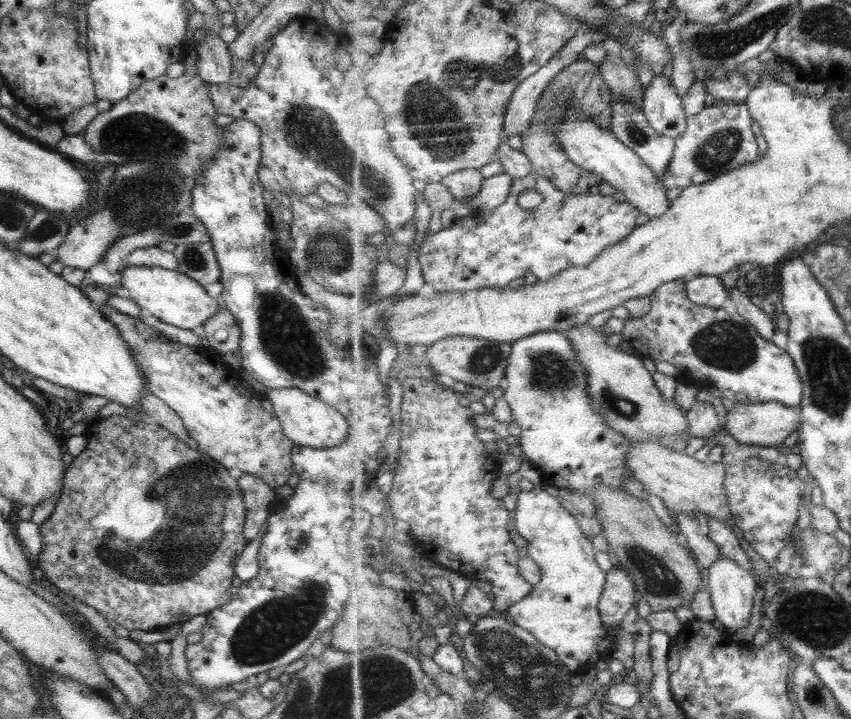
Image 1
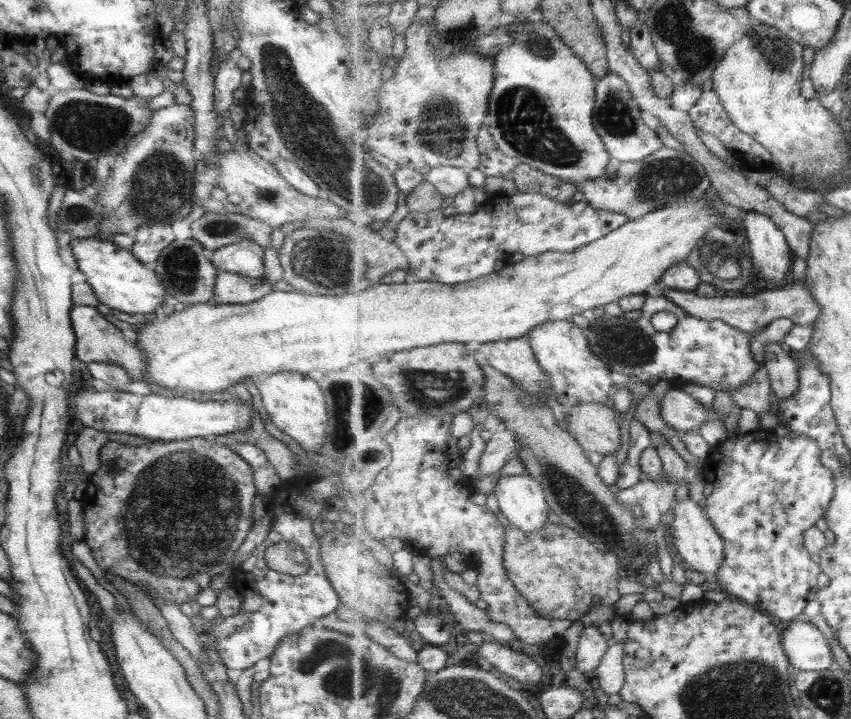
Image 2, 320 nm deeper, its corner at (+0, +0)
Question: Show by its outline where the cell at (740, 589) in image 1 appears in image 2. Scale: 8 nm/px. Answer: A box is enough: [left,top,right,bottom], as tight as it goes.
[671,499,727,581]

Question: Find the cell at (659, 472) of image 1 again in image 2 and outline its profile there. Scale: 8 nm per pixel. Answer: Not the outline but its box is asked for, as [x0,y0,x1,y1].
[566,403,621,456]

